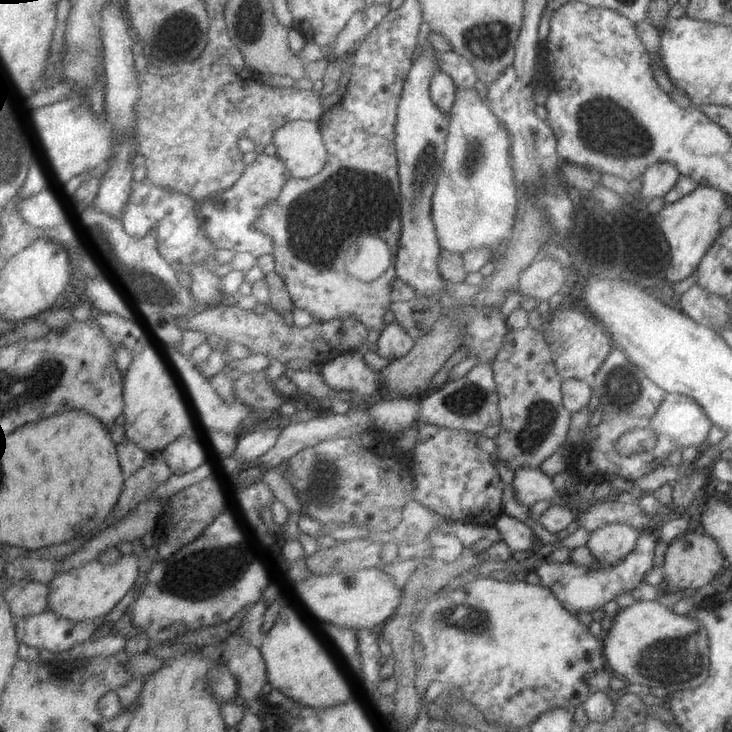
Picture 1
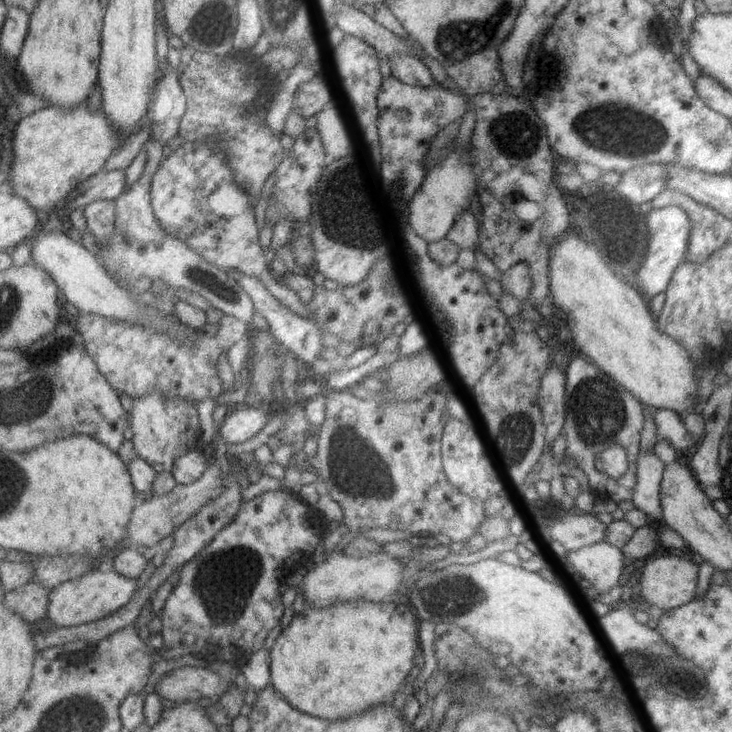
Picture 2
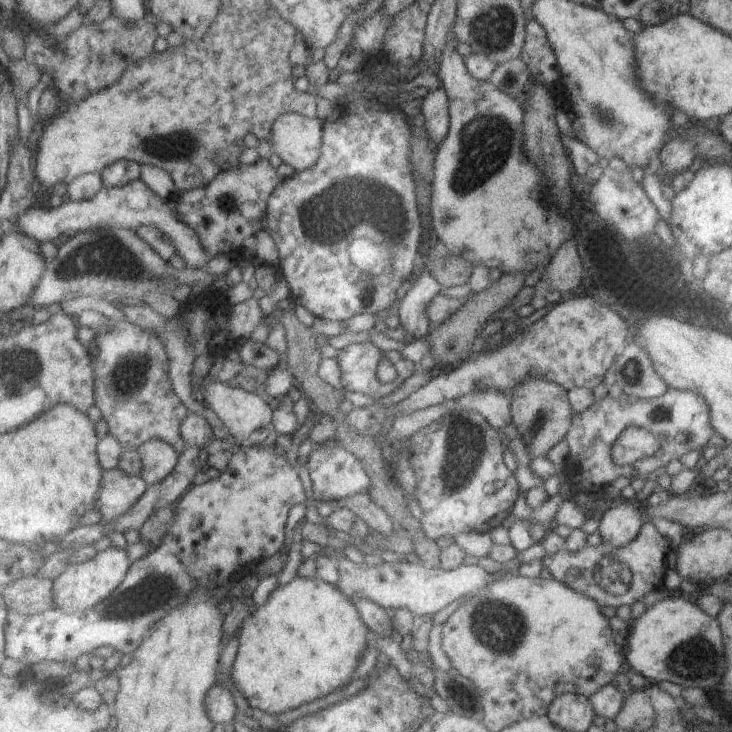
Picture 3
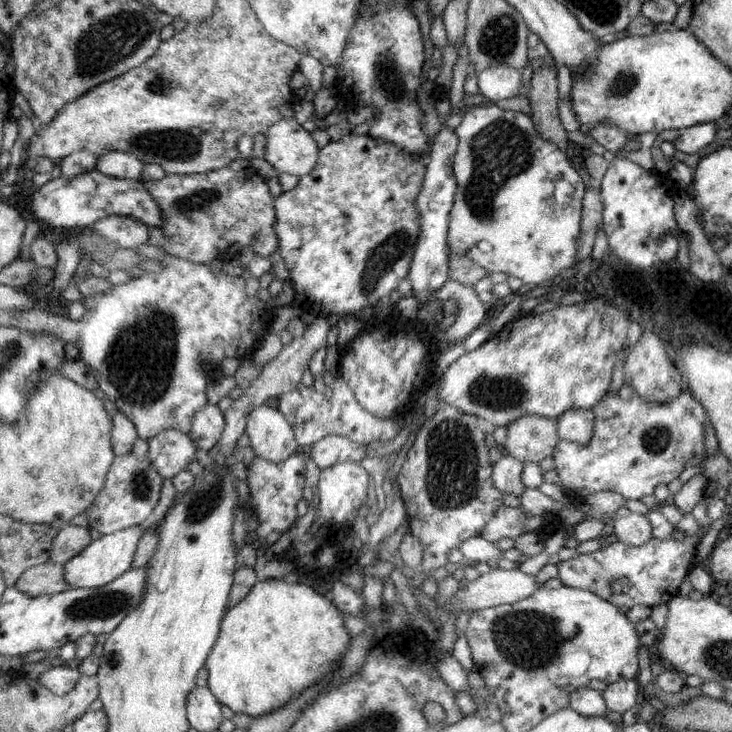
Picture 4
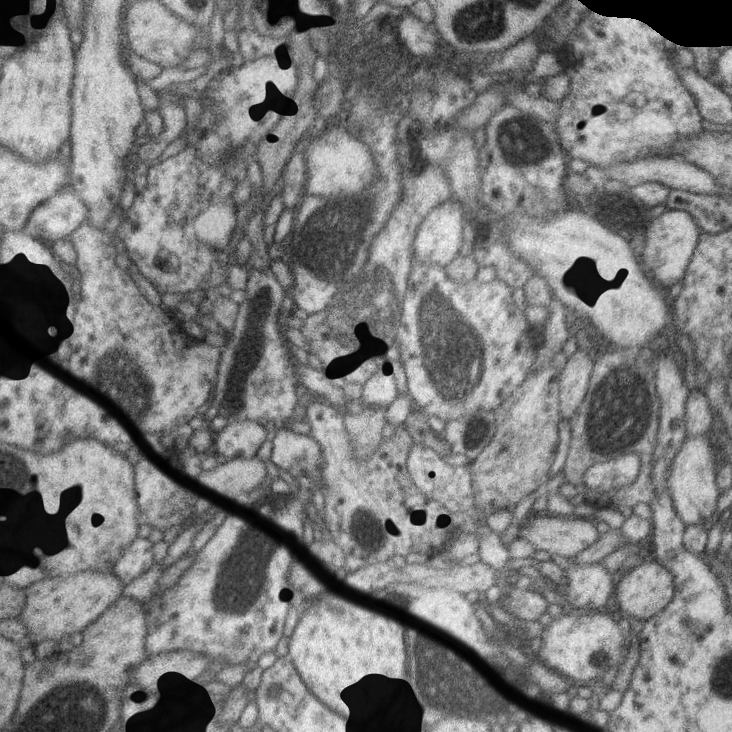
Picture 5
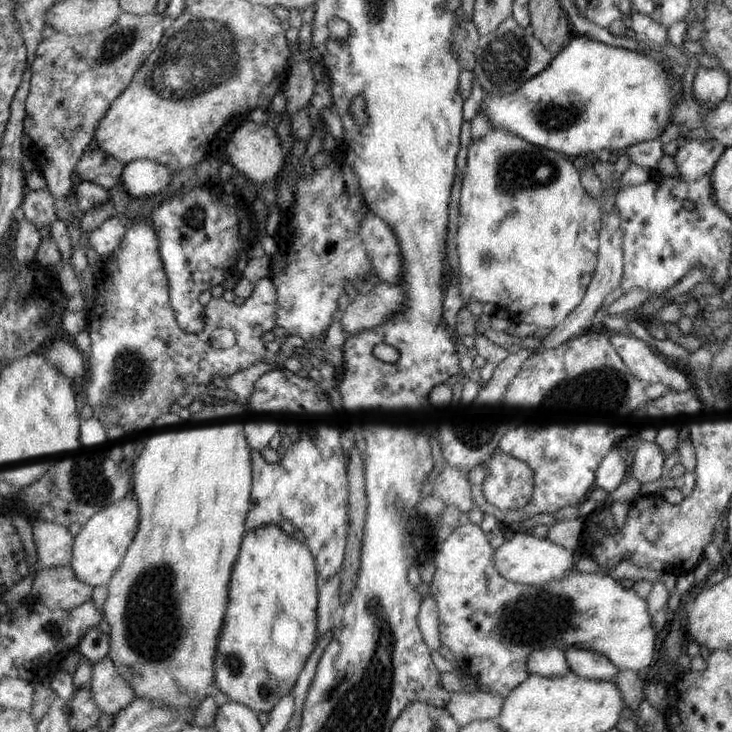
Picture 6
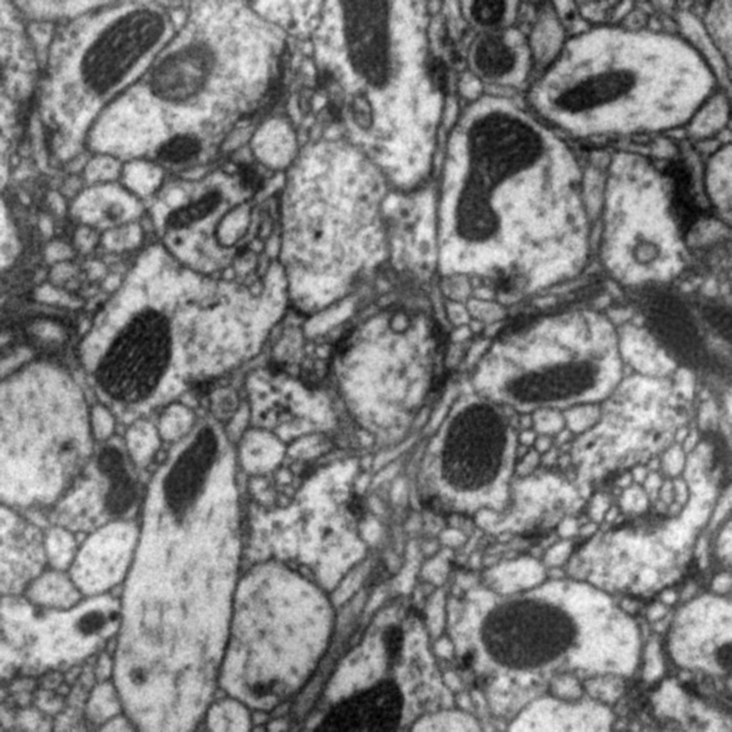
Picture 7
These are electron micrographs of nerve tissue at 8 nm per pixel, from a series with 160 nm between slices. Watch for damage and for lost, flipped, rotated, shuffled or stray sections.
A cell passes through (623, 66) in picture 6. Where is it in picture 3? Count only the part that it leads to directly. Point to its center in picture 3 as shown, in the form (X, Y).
(700, 69)

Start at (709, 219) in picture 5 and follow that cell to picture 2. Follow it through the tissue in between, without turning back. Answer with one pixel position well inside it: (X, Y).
(710, 232)

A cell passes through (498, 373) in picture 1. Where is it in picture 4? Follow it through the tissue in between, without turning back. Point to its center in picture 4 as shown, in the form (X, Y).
(530, 439)

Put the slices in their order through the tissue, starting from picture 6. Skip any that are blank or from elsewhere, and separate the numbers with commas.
6, 7, 4, 3, 1, 2, 5

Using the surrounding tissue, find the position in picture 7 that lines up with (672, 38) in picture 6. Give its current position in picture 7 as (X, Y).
(685, 28)

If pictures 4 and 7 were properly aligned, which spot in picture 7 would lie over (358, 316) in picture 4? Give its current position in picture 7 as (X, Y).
(352, 323)

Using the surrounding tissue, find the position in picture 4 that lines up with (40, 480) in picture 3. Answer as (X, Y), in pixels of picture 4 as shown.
(55, 479)

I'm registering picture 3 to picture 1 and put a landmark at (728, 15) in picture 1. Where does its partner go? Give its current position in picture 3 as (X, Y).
(731, 13)

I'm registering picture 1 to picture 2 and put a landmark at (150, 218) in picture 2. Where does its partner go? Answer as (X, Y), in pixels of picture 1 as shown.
(123, 234)

